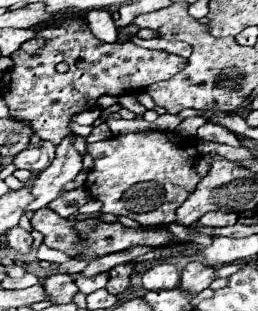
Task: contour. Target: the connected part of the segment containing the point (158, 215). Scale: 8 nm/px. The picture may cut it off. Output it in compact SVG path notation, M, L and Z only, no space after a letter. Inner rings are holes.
M146 130L114 136L88 144L88 152L94 158L94 168L88 172L86 184L90 196L102 202L100 214L128 216L144 228L174 222L176 208L200 182L194 168L198 162L196 144L176 132Z

